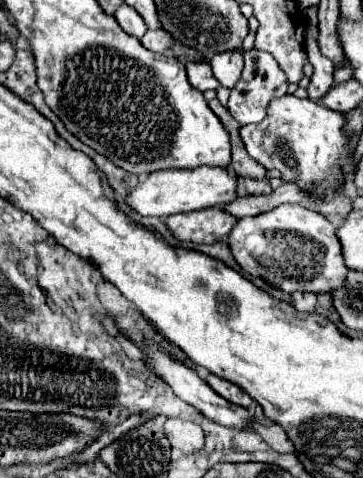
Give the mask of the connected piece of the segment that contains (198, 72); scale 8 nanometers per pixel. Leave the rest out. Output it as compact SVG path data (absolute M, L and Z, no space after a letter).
M189 59L185 63L187 67L187 77L189 77L189 83L193 87L197 87L199 91L207 91L207 89L217 89L219 83L217 79L213 77L211 73L211 65L207 59L201 59L201 61L195 61L195 59Z

